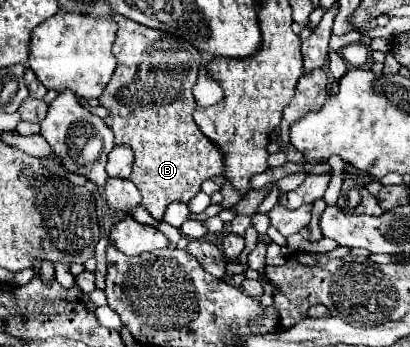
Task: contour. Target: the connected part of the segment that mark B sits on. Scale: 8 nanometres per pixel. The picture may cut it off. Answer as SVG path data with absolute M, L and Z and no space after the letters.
M117 17L115 21L119 25L113 45L117 69L99 97L99 103L109 111L103 121L113 131L115 145L133 149L135 163L129 179L143 195L141 205L153 219L161 221L169 203L189 203L205 179L223 175L221 151L215 149L193 121L197 103L191 91L199 77L201 55L185 39L171 33L137 25L127 17Z

